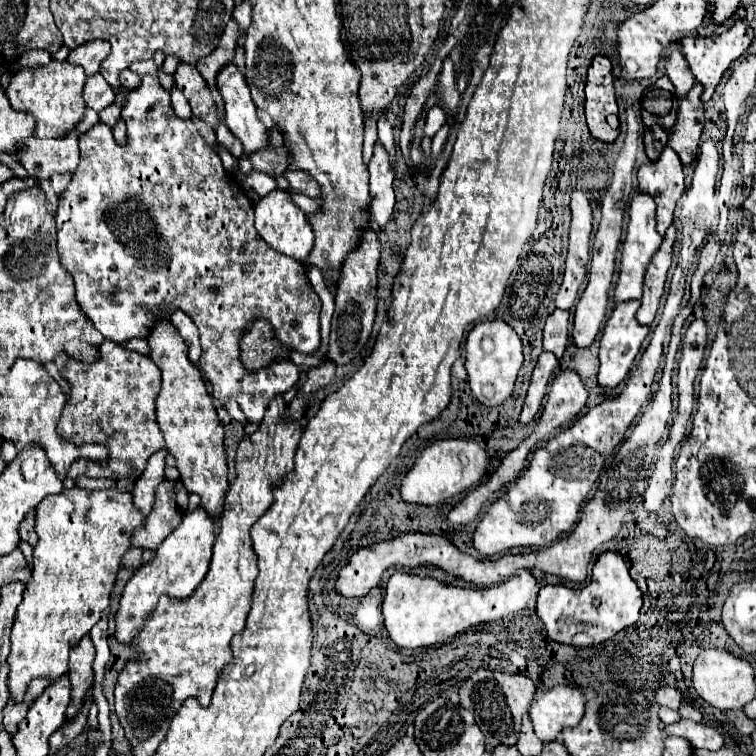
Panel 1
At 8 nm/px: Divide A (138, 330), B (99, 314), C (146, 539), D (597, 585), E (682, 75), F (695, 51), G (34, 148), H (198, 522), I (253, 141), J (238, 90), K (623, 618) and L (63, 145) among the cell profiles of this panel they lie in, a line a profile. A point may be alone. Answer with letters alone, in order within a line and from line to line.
A B
C
D K
E
F
G L
H
I J

